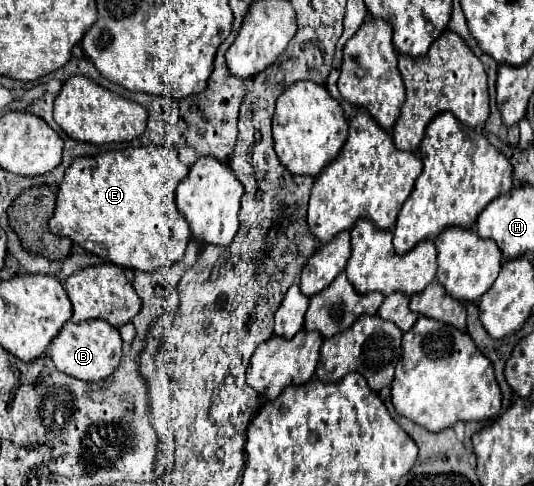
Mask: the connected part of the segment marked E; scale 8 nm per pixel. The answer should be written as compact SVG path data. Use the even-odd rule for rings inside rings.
M139 146L125 148L93 158L77 158L65 172L65 178L57 192L57 208L49 220L49 228L57 236L71 238L75 244L85 244L87 252L113 262L119 268L133 268L153 272L157 268L179 262L191 240L189 224L177 212L175 190L177 184L189 174L189 168L179 160L177 148L163 146Z

